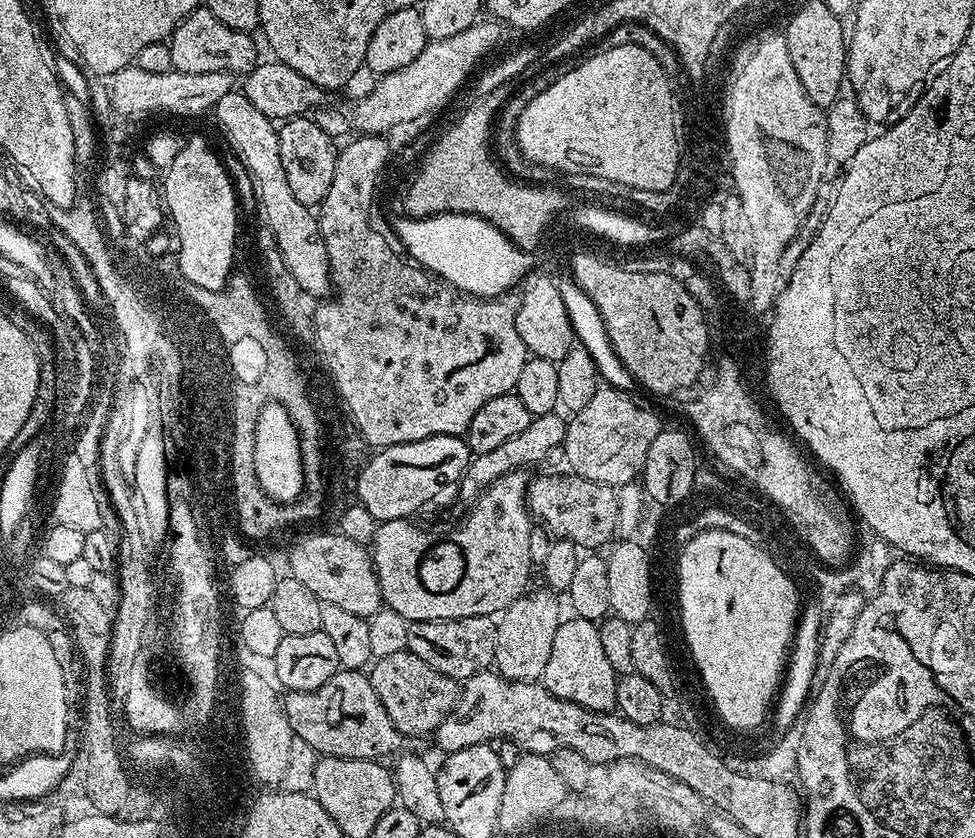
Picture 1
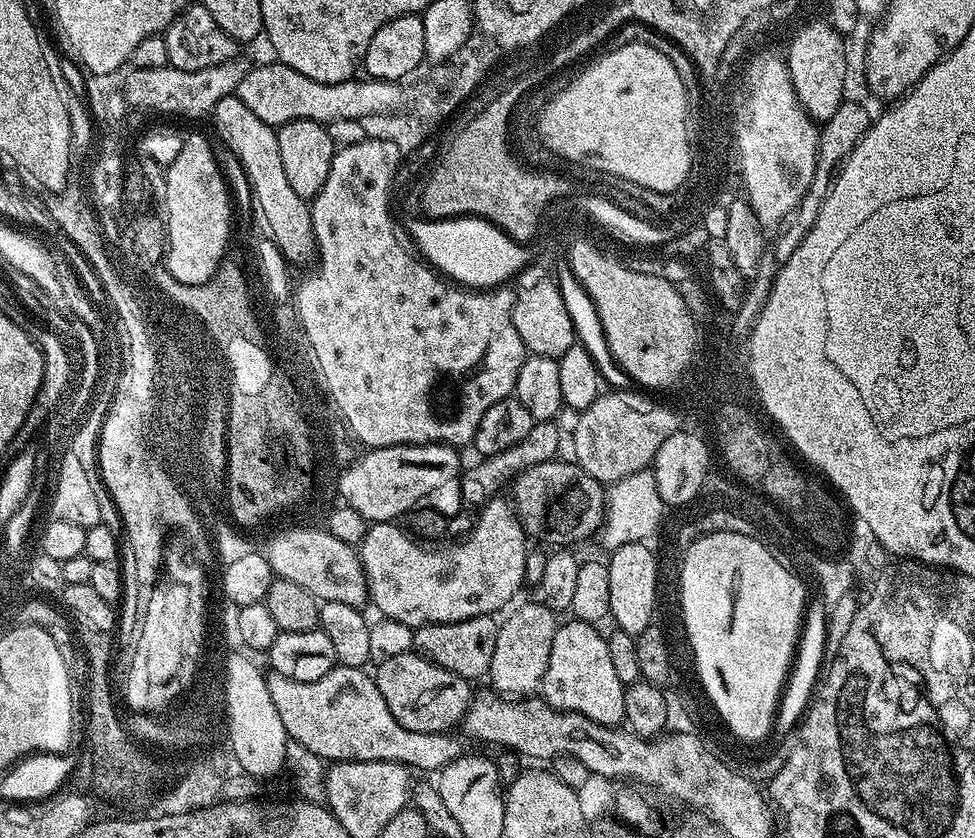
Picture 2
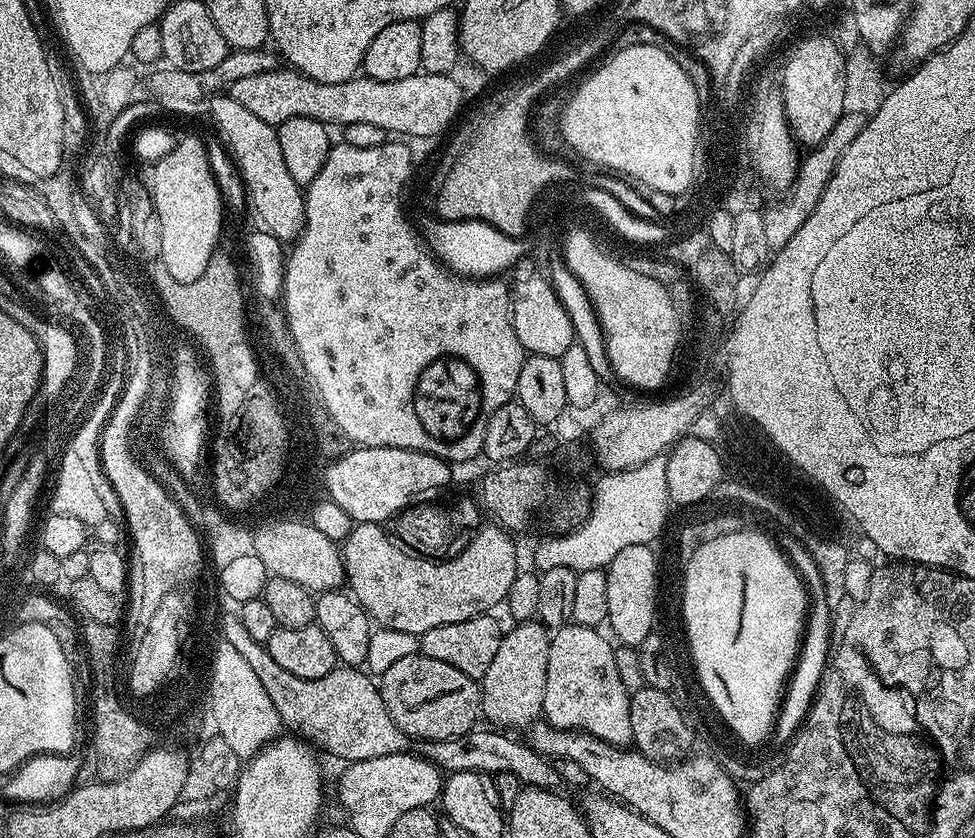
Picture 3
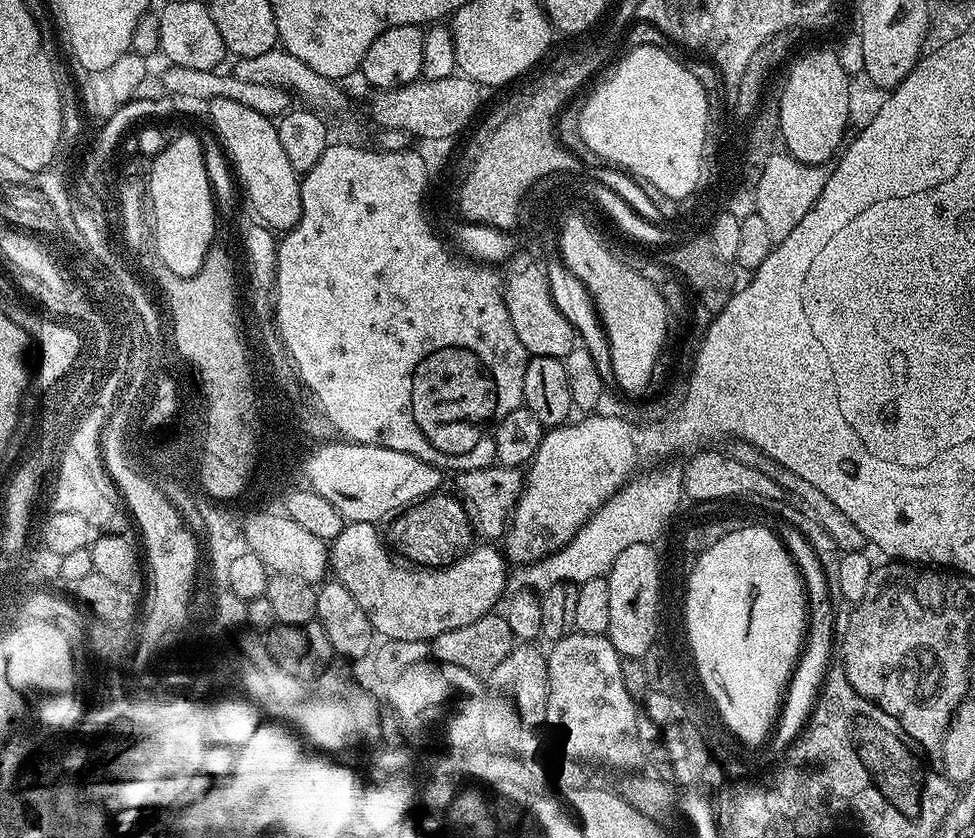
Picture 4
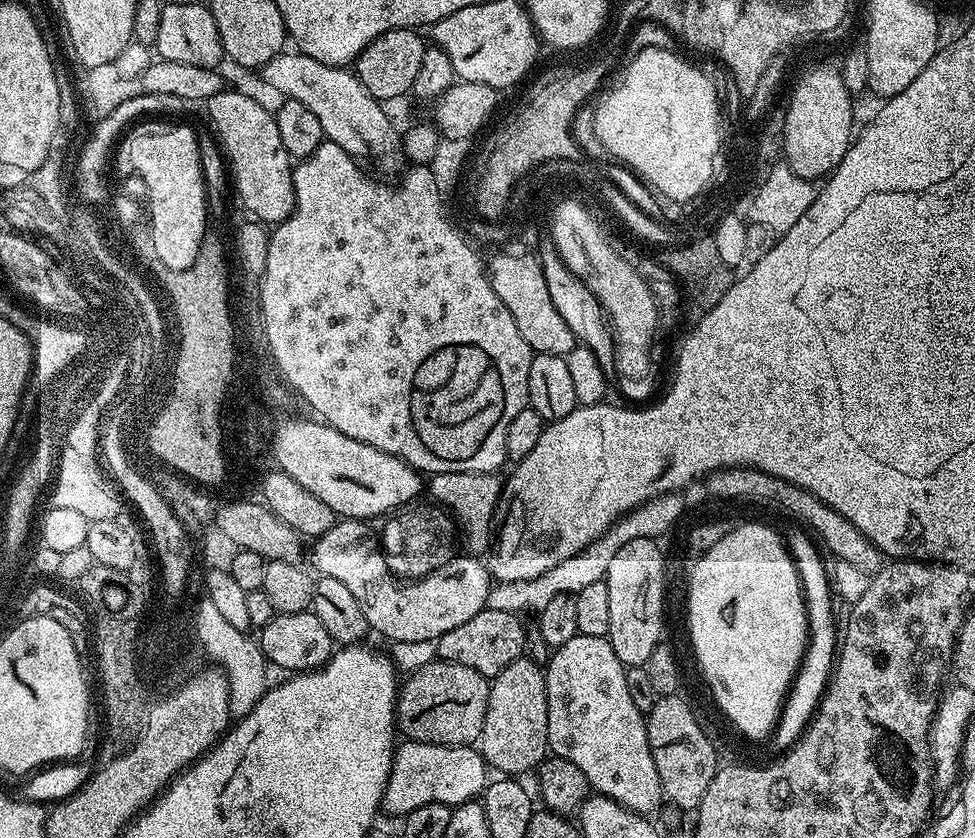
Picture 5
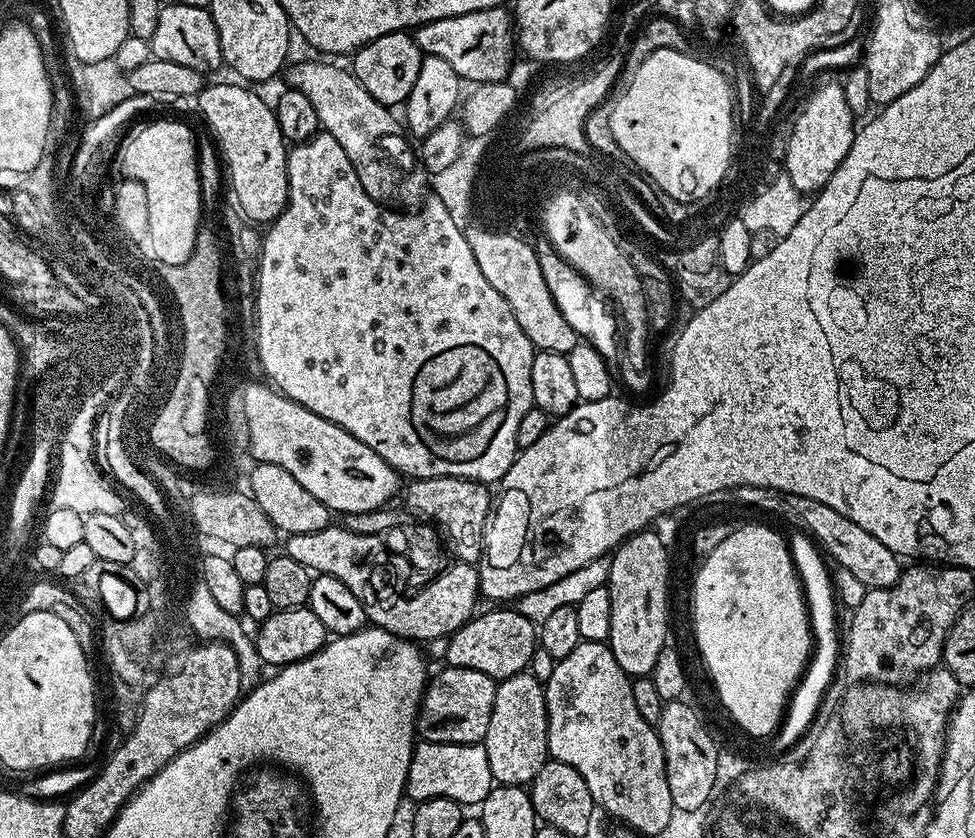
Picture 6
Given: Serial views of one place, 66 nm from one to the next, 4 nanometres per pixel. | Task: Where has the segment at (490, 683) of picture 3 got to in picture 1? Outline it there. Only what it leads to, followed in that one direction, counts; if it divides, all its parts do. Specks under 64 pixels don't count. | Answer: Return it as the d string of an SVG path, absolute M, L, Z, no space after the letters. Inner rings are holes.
M540 586L540 589L529 590L523 596L499 613L496 620L496 645L494 646L494 668L506 679L539 681L546 670L546 662L550 658L550 646L554 643L554 634L558 634L558 626L562 619L560 613L561 597L555 591Z

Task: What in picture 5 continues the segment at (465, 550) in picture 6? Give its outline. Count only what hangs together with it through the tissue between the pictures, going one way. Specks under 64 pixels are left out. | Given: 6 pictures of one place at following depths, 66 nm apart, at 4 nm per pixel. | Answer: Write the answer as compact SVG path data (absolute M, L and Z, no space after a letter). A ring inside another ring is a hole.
M438 472L427 481L426 492L441 508L451 513L462 544L468 548L471 555L480 558L489 551L494 540L494 524L492 528L492 515L496 512L496 503L500 500L500 488L502 492L501 477L494 472Z

